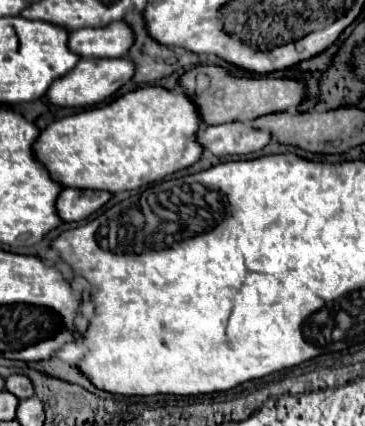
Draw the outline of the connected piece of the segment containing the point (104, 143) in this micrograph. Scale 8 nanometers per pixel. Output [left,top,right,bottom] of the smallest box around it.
[35,86,203,194]

